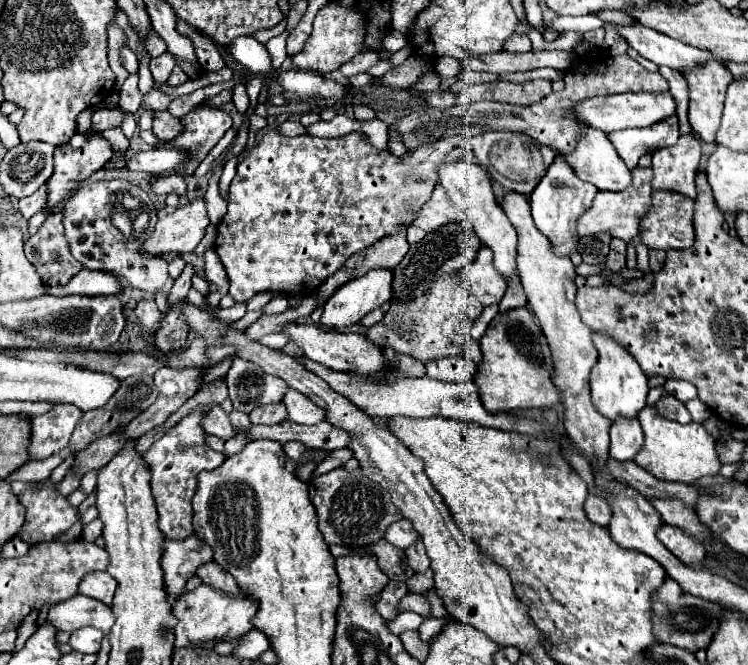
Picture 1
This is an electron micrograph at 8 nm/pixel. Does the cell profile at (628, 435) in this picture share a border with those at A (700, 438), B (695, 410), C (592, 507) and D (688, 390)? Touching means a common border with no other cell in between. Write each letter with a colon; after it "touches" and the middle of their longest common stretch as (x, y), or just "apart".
A: touches (643, 439)
B: apart
C: apart
D: apart

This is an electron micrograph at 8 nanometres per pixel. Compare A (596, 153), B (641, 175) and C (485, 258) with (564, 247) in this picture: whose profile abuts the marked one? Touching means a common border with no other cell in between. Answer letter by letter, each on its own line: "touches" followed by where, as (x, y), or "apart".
A: touches (579, 176)
B: touches (582, 215)
C: apart

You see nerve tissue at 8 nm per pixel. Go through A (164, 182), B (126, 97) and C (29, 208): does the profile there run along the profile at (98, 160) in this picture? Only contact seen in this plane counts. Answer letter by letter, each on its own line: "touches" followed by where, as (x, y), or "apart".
A: apart
B: apart
C: touches (47, 194)

